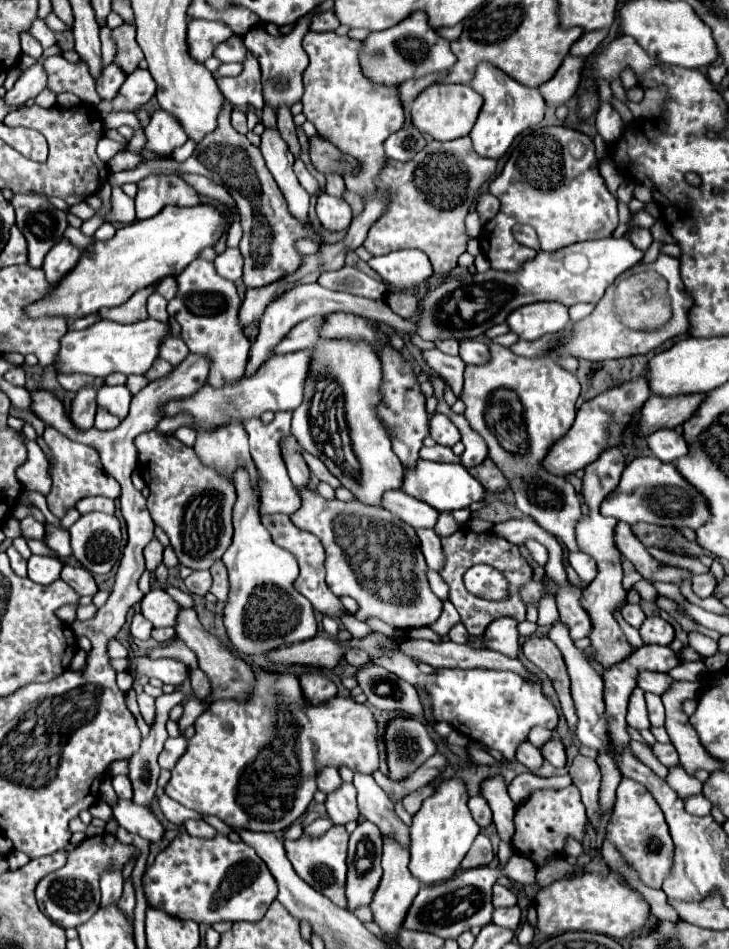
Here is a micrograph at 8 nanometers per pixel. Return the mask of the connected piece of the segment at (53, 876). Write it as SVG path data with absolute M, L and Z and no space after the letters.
M103 832L85 838L77 848L67 854L63 868L47 874L37 884L37 900L45 902L47 916L61 928L75 928L87 922L99 910L99 876L105 870L123 870L129 860L137 860L139 848L133 844L121 844L115 834Z

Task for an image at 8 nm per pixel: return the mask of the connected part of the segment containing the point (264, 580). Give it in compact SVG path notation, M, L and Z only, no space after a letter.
M237 468L235 474L237 502L233 510L235 536L229 550L223 554L223 564L229 574L229 598L225 602L223 624L231 640L231 648L239 654L259 656L281 646L303 642L315 636L317 622L311 602L295 590L299 576L297 560L291 552L273 544L267 528L259 516L259 494L245 468Z

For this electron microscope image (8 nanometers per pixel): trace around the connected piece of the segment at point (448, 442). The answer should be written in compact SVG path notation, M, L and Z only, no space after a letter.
M433 414L431 424L429 424L429 436L441 444L441 446L453 446L461 440L459 428L445 416L445 414Z

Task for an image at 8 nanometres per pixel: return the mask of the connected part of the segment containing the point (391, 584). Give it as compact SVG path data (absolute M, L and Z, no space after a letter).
M301 488L297 492L301 496L301 506L297 512L293 512L289 518L297 528L305 528L307 532L315 534L323 548L325 548L325 570L327 570L327 586L335 596L351 596L357 600L359 608L355 612L357 620L367 620L367 618L379 618L385 624L399 628L399 630L411 630L411 628L421 628L421 626L431 626L441 610L443 602L431 592L429 582L427 582L427 564L419 546L419 538L415 530L399 520L397 516L391 516L385 508L373 508L359 504L357 500L353 502L341 502L341 500L325 500L319 492L311 488Z

